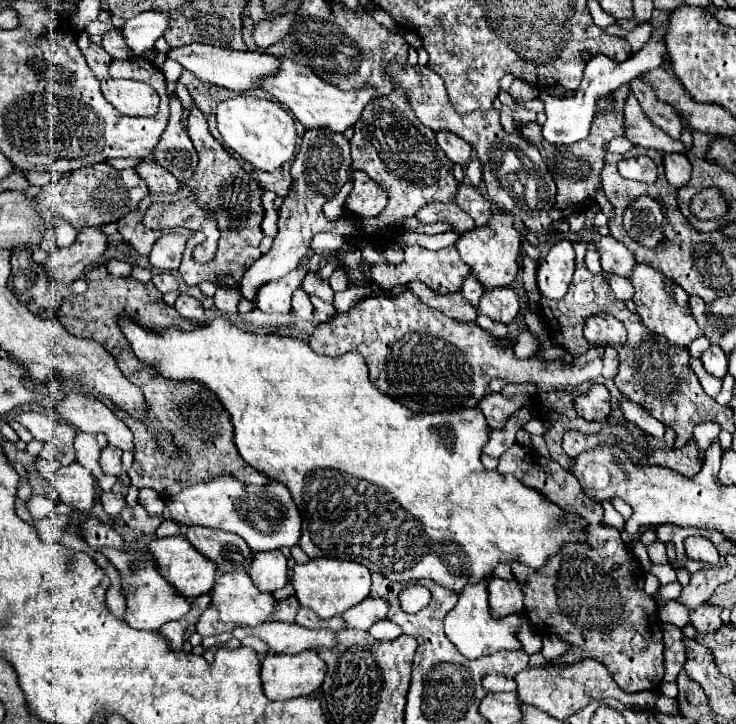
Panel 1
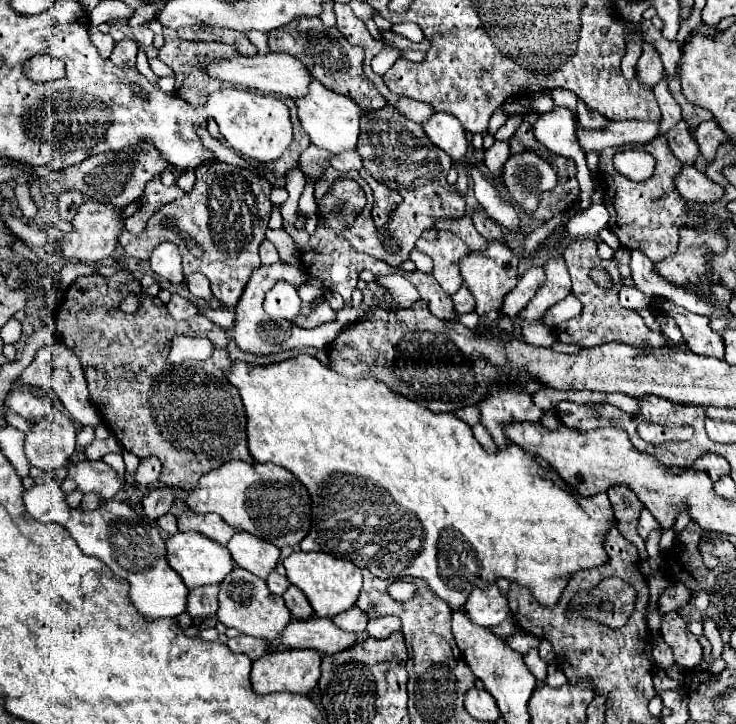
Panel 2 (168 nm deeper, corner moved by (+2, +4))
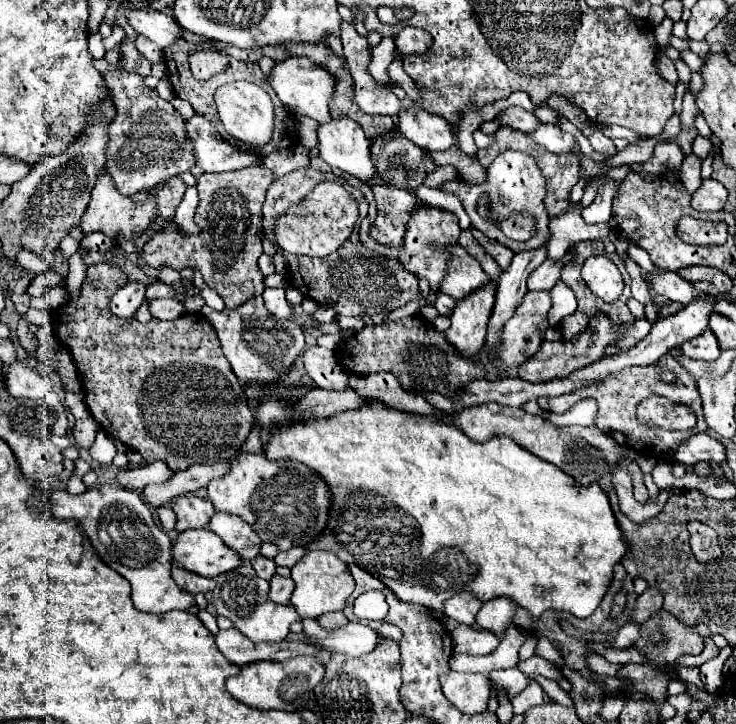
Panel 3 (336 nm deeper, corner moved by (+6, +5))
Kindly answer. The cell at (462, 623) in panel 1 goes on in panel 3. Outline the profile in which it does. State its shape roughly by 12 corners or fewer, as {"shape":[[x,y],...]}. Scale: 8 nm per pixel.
{"shape":[[517,668],[489,674],[493,688],[509,700],[529,686],[529,678]]}

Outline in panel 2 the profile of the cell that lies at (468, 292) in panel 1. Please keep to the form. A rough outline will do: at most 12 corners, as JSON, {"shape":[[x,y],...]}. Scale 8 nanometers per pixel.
{"shape":[[463,285],[451,295],[455,313],[473,311],[473,295]]}

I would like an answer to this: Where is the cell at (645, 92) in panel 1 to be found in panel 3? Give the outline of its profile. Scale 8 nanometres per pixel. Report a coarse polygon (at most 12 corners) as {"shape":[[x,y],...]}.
{"shape":[[685,156],[679,178],[687,192],[701,186],[701,160]]}

